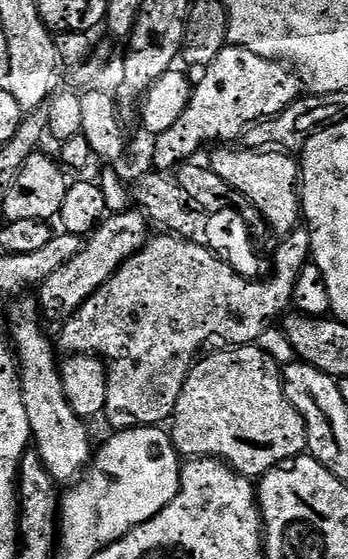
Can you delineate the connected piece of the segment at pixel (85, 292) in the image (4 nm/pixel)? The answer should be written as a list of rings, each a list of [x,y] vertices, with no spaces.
[[[140,209],[109,214],[87,236],[83,249],[66,265],[62,265],[58,273],[50,273],[48,280],[40,284],[38,311],[43,322],[56,322],[56,325],[60,325],[67,321],[93,293],[102,289],[106,281],[110,281],[110,277],[114,277],[114,273],[127,259],[134,257],[144,248],[150,238],[148,227],[150,228],[150,220]]]

